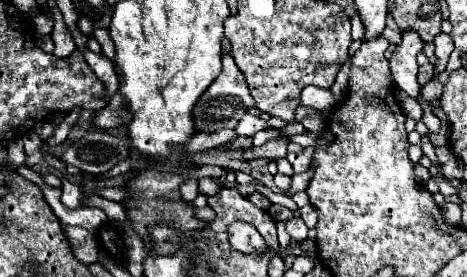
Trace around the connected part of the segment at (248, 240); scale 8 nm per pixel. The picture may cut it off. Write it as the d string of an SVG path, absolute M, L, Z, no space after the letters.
M234 222L228 226L228 240L230 244L242 252L242 254L266 254L270 248L260 236L260 232L246 224L246 222Z

